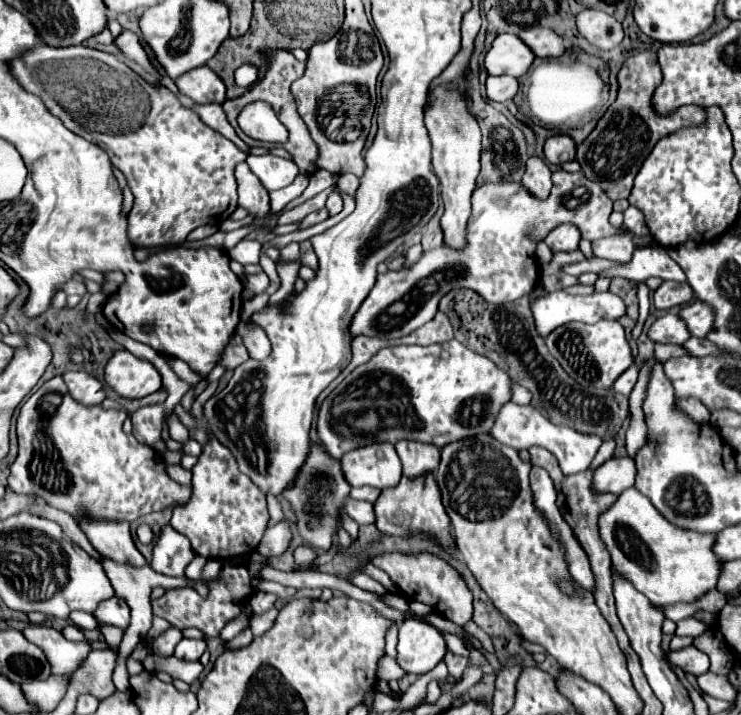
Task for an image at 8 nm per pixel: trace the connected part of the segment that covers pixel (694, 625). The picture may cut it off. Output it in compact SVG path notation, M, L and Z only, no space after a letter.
M687 617L687 619L681 619L677 623L677 635L693 635L693 637L699 637L701 633L705 633L709 629L707 623L699 623L695 617Z

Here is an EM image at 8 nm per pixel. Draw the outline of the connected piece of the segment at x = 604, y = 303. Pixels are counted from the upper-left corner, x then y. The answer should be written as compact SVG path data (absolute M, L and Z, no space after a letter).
M537 283L539 291L545 291L545 295L537 297L537 303L533 303L533 317L535 317L535 325L537 331L547 337L555 327L565 325L569 321L583 321L583 323L597 323L601 319L619 319L623 315L627 315L627 305L625 301L611 293L611 291L603 291L603 293L595 293L595 295L569 295L565 291L547 291L543 287L543 283Z

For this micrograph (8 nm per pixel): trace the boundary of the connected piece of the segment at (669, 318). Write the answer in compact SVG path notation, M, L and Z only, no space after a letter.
M671 313L659 317L651 325L647 335L653 343L675 343L675 345L681 345L691 337L685 323L677 315L671 315Z

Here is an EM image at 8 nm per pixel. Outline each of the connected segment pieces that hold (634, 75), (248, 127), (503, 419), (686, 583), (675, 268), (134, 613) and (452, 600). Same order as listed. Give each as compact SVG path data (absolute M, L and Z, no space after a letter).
M645 51L631 55L617 73L617 99L599 119L597 127L589 133L589 137L577 145L577 161L587 179L593 179L605 187L601 187L609 199L627 199L633 189L633 179L641 169L645 157L651 153L653 145L663 137L681 127L699 125L705 121L703 107L697 105L681 105L669 115L661 115L653 107L653 93L661 85L661 65L657 63L655 51Z
M257 101L257 103L245 105L237 117L237 123L243 129L243 133L247 133L253 139L275 143L275 145L281 145L287 141L287 129L281 127L269 103Z
M507 403L503 405L503 409L499 411L499 417L493 425L489 435L493 435L493 439L497 439L499 443L513 447L513 449L529 449L531 445L539 445L545 447L547 451L551 451L557 461L559 467L567 473L579 473L585 471L591 461L595 459L603 439L599 439L597 435L581 435L579 431L573 431L571 427L561 427L561 425L553 425L549 423L549 419L545 419L537 409L533 409L531 405L515 405L515 403Z
M635 487L625 489L623 495L617 497L617 503L601 513L599 531L611 555L613 571L621 571L653 605L695 601L717 583L721 563L711 551L715 535L673 527Z
M651 245L651 247L643 247L643 249L635 249L633 259L623 267L623 269L609 269L599 273L599 277L609 275L623 275L627 279L633 279L635 283L645 281L647 277L661 277L661 279L669 279L683 283L686 281L686 275L681 271L681 267L669 257L667 249L659 247L659 245Z
M105 559L103 561L103 567L105 567L105 573L115 589L115 595L121 595L121 599L125 599L125 603L129 605L131 609L131 623L129 627L125 629L125 635L123 635L123 641L121 641L121 647L119 647L118 658L116 667L114 669L112 680L117 690L126 691L129 689L129 674L126 669L126 661L129 659L129 655L133 653L133 647L147 637L149 629L151 629L151 619L153 619L153 610L151 605L151 589L153 587L167 587L167 589L173 589L173 587L185 587L189 585L185 577L167 577L167 575L161 575L157 571L153 571L149 565L145 567L131 567L131 565L121 565L121 563L115 563L111 559Z
M393 551L393 553L381 553L381 555L373 557L371 563L377 569L385 571L407 599L417 599L417 601L433 607L435 613L453 621L459 627L463 627L465 623L471 621L471 617L473 617L473 605L471 605L473 593L467 587L463 575L455 567L451 567L445 559L435 557L431 553L425 553L425 551L421 551L421 553Z

